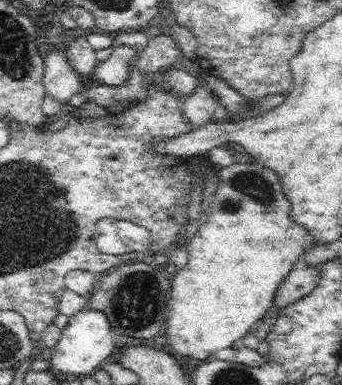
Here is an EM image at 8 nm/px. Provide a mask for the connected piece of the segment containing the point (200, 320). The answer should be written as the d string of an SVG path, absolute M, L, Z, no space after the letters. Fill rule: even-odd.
M252 161L252 163L234 163L228 167L219 169L217 176L219 182L207 222L202 223L198 231L196 231L194 236L190 239L190 242L186 244L189 251L189 258L186 265L180 268L177 273L171 277L171 294L167 308L166 333L164 333L164 335L166 335L166 341L170 343L170 349L174 350L174 353L200 360L208 359L223 349L237 348L239 346L239 341L241 341L243 337L254 332L264 315L272 309L272 301L274 301L274 295L276 295L280 283L282 283L284 278L294 269L294 264L298 257L304 253L311 242L309 231L290 219L290 201L284 197L282 185L280 185L278 177L274 175L274 171L270 171L268 167L264 167L260 161ZM238 219L242 219L246 227L238 227Z

